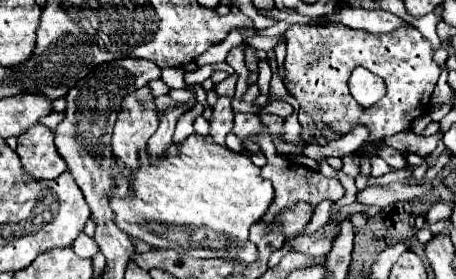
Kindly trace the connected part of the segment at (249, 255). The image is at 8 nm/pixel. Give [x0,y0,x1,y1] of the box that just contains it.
[110,135,274,263]

